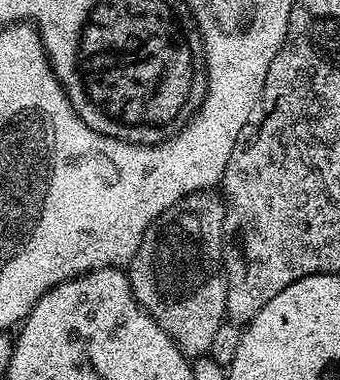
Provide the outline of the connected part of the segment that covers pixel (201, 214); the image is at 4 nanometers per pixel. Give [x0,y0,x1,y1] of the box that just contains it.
[127,190,229,361]

